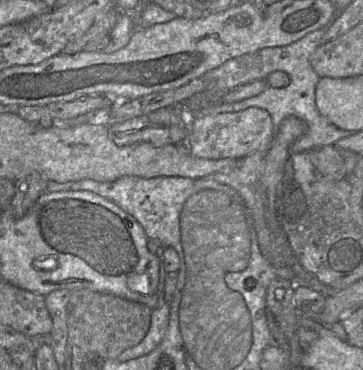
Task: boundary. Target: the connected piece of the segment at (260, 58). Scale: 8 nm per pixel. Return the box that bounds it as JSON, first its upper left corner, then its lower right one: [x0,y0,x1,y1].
[190,28,326,133]

